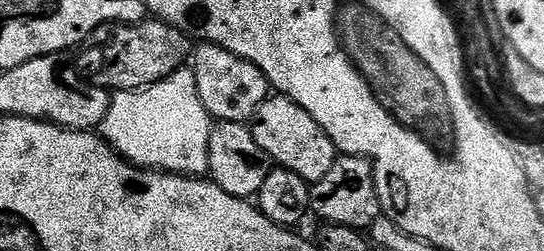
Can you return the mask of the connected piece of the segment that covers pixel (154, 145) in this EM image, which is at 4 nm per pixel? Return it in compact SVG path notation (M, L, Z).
M181 67L157 84L146 85L144 89L116 92L103 120L101 136L118 156L138 168L180 175L203 175L208 172L212 128L213 118L201 103L194 72L190 68Z

